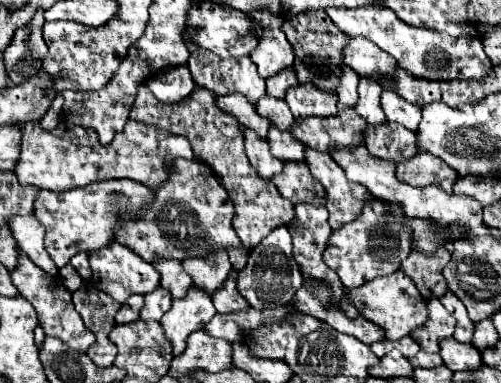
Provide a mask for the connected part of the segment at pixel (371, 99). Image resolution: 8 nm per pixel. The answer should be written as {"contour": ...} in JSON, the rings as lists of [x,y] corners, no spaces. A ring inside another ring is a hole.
{"contour":[[[359,79],[359,101],[355,103],[355,111],[367,121],[367,123],[383,123],[387,121],[379,103],[379,95],[381,95],[383,87],[375,81],[375,79]]]}

